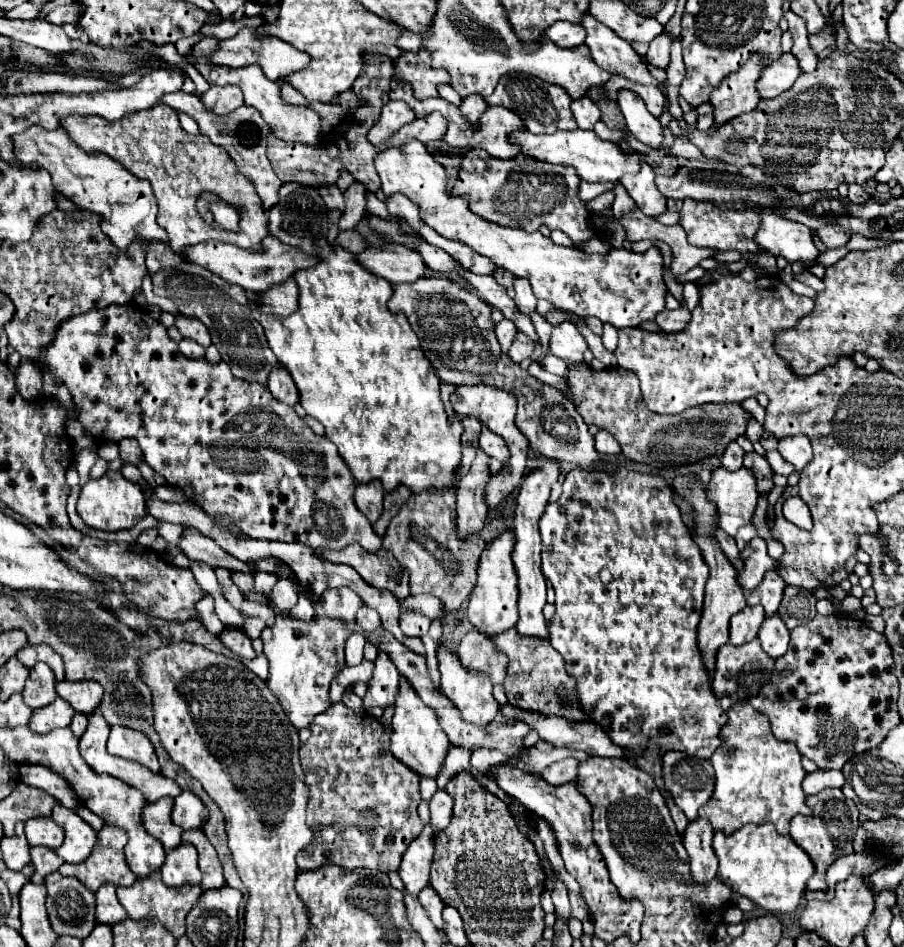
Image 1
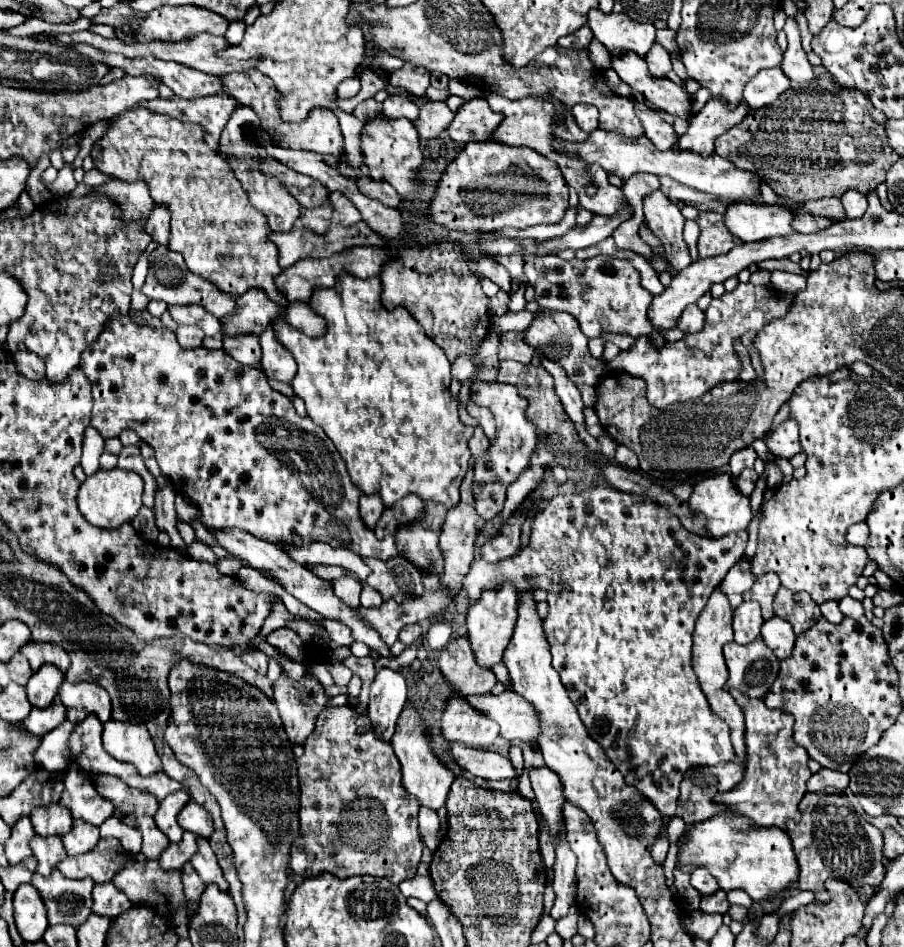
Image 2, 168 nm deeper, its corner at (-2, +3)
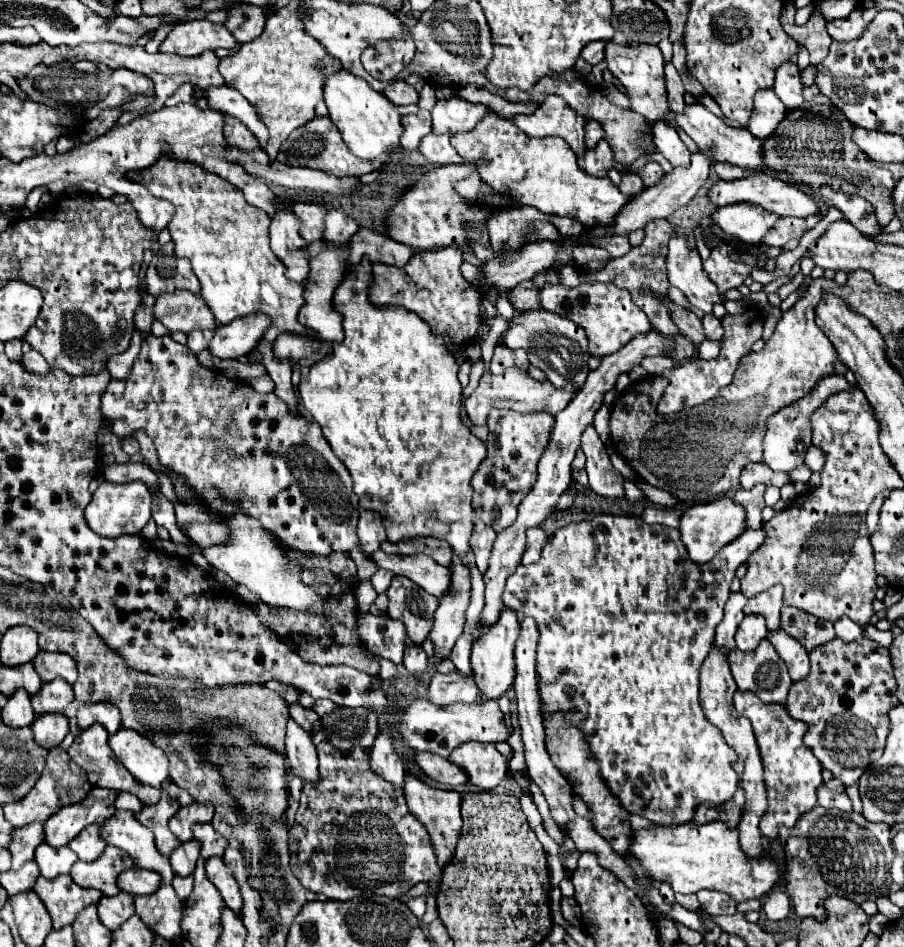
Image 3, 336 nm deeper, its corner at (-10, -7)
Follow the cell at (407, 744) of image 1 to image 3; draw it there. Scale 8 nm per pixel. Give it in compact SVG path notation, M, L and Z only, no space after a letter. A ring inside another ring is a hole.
M407 774L405 778L405 798L407 798L407 806L409 812L427 828L431 844L435 848L437 854L437 864L441 868L445 868L451 858L455 856L455 846L457 840L461 836L461 814L459 814L459 804L461 804L461 796L457 792L449 792L449 790L437 790L431 788L427 784L423 784L419 778L415 778L413 774Z

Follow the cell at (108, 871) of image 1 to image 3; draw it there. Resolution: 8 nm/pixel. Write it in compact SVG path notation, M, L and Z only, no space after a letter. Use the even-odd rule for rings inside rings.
M107 846L103 856L93 862L77 860L75 866L71 868L71 878L81 888L95 888L105 896L115 896L119 892L117 876L123 870L125 870L123 852L115 846Z

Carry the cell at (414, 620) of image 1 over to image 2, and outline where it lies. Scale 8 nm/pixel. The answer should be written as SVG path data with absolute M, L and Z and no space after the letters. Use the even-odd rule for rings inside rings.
M407 624L403 630L401 630L401 634L399 634L399 638L405 642L405 644L411 644L415 638L419 638L419 636L423 636L423 630L421 630L421 626L419 624Z

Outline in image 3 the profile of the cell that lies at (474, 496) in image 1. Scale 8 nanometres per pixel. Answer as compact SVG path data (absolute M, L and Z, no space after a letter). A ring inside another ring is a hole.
M455 558L451 566L455 578L453 578L453 588L447 598L441 598L441 604L435 612L435 622L429 632L431 644L433 644L433 656L443 660L449 658L457 638L463 634L465 626L465 610L469 606L469 570L463 568L459 558Z

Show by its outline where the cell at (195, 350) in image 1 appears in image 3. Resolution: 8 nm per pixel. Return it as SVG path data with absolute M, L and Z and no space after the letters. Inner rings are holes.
M193 330L187 334L187 348L197 354L207 348L207 342L211 342L213 330Z

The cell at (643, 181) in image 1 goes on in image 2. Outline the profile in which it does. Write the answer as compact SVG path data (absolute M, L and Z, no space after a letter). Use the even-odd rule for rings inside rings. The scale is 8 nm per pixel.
M655 190L643 198L645 222L665 244L667 260L675 270L683 270L691 264L691 256L687 244L683 240L683 224L685 218L677 204L673 204L661 190Z

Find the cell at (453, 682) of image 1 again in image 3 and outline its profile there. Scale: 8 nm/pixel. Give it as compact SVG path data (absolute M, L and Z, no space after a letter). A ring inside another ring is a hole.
M465 742L451 752L451 764L465 770L467 784L479 786L485 792L491 792L507 772L505 756L493 744Z

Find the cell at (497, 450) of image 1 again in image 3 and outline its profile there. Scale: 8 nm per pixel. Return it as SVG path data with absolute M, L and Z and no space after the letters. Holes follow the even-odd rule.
M509 368L505 374L499 374L499 376L485 372L479 380L479 386L465 400L465 410L471 418L471 422L477 426L483 426L487 422L487 414L493 408L510 409L522 414L549 412L555 416L557 412L561 412L567 406L567 402L571 402L571 398L575 396L577 390L579 390L579 386L575 382L567 382L565 386L557 388L549 380L539 382L519 368Z

